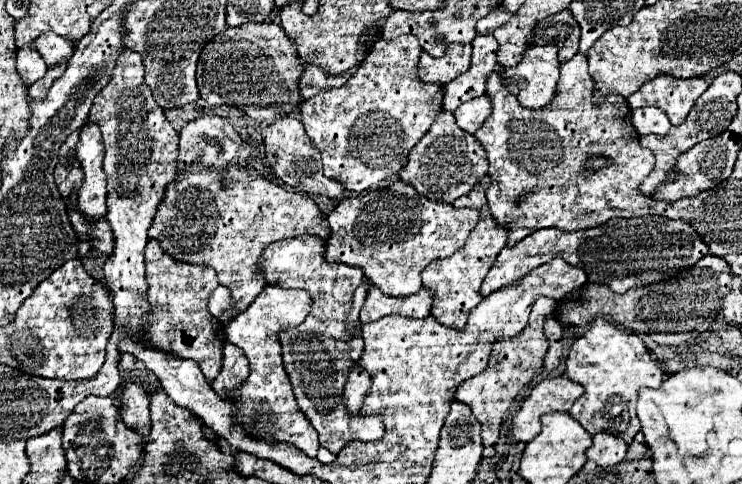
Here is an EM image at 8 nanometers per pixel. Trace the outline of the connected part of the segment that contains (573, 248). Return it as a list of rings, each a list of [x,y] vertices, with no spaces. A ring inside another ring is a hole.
[[[643,216],[631,220],[613,218],[605,222],[605,226],[567,234],[557,228],[543,228],[529,234],[529,238],[523,238],[513,248],[501,250],[493,268],[481,284],[481,296],[487,298],[499,288],[519,282],[521,278],[525,278],[525,274],[529,274],[541,264],[547,264],[553,258],[563,258],[567,264],[583,268],[589,276],[589,282],[601,282],[611,286],[615,292],[625,294],[627,290],[637,288],[641,284],[645,286],[671,278],[671,274],[679,274],[681,270],[693,266],[707,254],[707,244],[693,230],[693,226],[689,226],[689,222],[667,220],[661,216]]]

